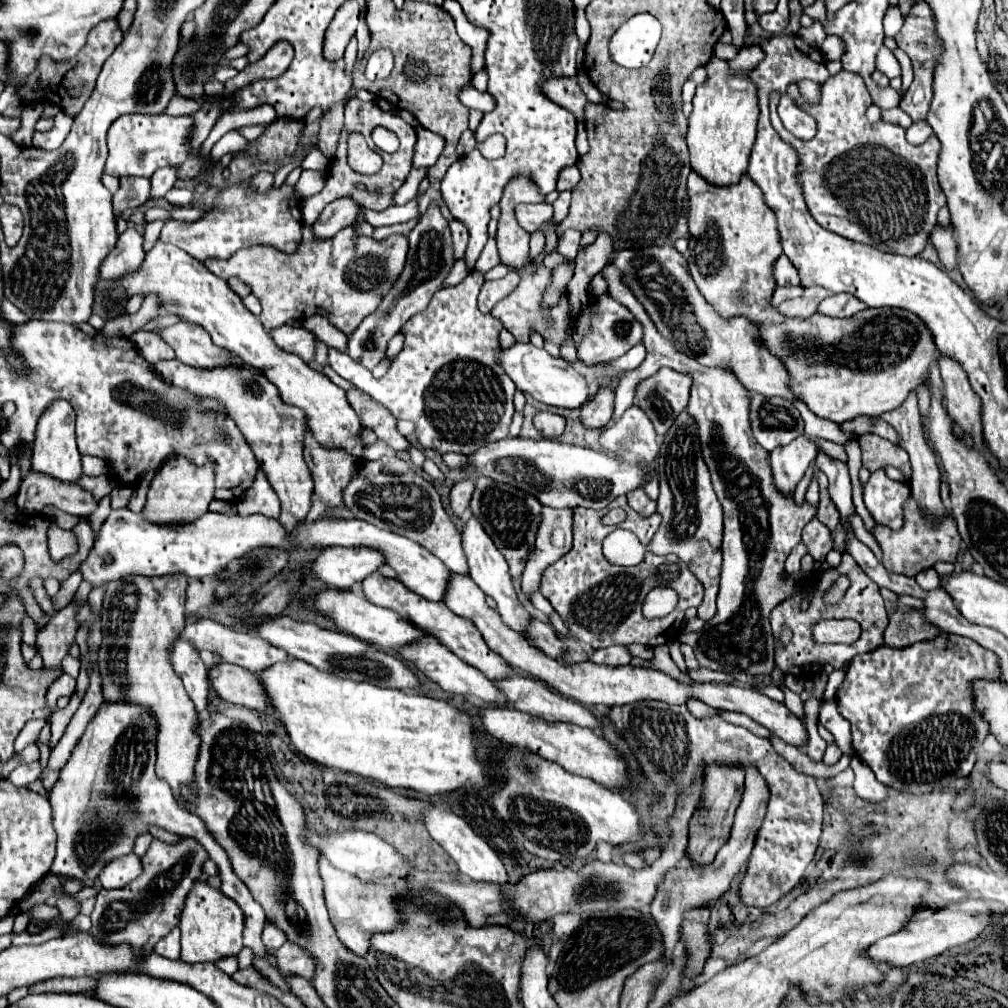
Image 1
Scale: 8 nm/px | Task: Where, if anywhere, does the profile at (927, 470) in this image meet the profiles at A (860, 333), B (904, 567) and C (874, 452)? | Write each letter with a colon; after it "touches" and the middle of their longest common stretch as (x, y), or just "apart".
A: touches (899, 405)
B: touches (920, 507)
C: touches (908, 459)

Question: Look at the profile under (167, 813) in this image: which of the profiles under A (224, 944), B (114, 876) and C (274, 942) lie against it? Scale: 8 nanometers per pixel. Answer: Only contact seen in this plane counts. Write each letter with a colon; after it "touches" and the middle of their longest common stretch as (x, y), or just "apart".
A: touches (240, 909)
B: touches (110, 861)
C: touches (261, 936)

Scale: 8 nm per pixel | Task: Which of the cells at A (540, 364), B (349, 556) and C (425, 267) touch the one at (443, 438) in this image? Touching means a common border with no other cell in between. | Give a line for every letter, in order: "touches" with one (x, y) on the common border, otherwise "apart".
A: touches (504, 369)
B: apart
C: touches (422, 310)

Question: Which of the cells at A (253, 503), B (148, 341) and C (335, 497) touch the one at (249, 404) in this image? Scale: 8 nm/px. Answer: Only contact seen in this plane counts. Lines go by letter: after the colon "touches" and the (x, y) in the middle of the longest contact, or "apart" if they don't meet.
A: touches (274, 490)
B: touches (163, 359)
C: touches (306, 462)

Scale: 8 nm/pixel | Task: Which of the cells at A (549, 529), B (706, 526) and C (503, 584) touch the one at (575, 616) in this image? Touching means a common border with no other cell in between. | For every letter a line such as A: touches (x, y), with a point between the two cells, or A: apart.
A: touches (564, 554)
B: touches (688, 569)
C: apart

